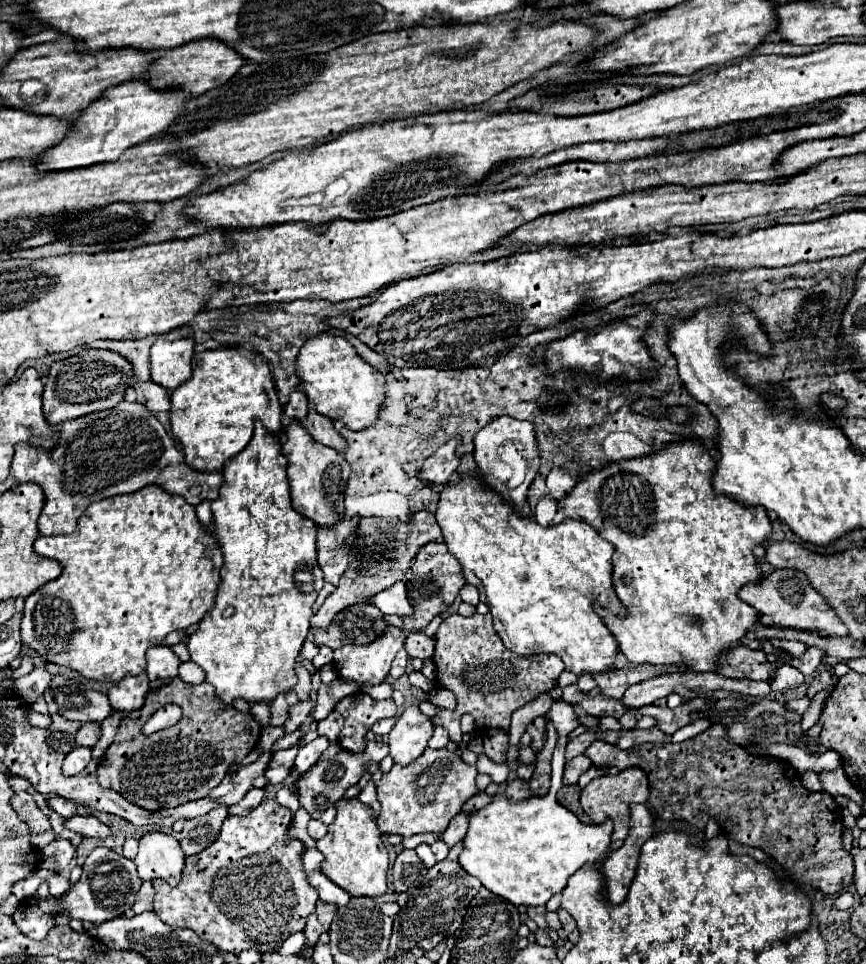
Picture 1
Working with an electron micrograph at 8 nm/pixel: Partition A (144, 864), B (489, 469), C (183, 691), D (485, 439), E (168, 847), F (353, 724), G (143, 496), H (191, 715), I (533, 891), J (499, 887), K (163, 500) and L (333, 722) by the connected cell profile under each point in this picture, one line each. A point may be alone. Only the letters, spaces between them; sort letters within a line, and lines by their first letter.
A E
B D
C H
F
G K
I J
L

